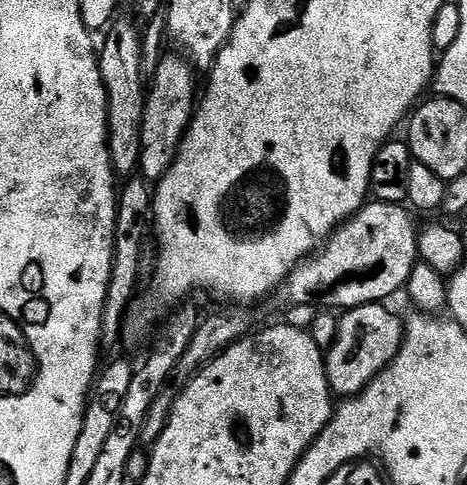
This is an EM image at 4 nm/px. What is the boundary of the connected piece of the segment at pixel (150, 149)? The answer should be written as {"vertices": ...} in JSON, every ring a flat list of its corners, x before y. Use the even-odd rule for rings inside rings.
{"vertices":[[166,53,162,55,154,75,148,79,148,90,142,100,142,132,138,154,138,171,146,181,161,179,174,163,174,156,196,106,194,75,196,76,196,73,189,59]]}

